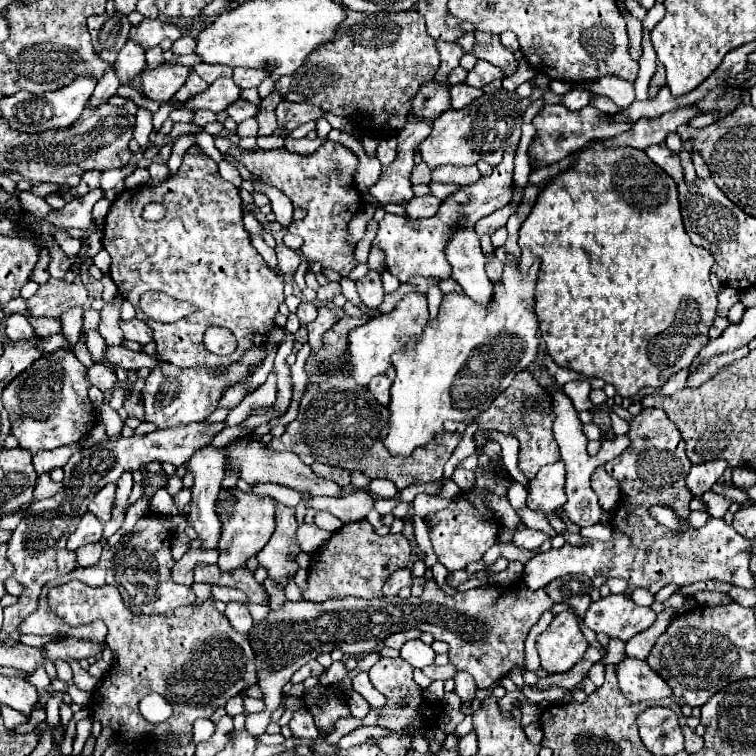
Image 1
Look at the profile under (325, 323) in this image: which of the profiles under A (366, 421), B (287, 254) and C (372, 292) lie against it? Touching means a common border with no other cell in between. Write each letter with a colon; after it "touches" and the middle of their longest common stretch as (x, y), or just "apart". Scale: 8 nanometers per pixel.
A: touches (323, 335)
B: apart
C: apart

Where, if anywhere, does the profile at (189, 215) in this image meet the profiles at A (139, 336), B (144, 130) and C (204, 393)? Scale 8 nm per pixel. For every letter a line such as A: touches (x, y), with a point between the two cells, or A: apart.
A: touches (147, 324)
B: apart
C: touches (188, 367)

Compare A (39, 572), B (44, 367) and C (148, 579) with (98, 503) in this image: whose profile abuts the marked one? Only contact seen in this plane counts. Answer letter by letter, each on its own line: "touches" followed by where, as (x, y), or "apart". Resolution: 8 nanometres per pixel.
A: touches (97, 492)
B: apart
C: apart

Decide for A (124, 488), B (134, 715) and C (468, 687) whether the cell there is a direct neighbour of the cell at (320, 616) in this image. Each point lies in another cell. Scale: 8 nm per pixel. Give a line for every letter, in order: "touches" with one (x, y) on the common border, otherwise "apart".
A: apart
B: touches (255, 660)
C: touches (470, 675)

